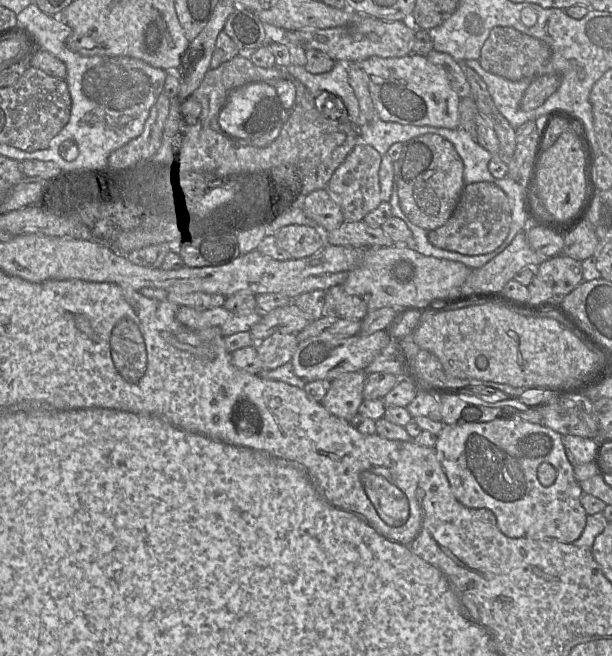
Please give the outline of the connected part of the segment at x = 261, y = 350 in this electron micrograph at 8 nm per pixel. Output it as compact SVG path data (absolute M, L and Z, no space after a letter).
M276 332L253 345L256 346L262 370L272 370L292 360L299 341L295 333Z

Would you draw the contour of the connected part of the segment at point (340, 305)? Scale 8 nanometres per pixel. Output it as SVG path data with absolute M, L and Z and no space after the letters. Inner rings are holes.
M342 285L326 290L323 316L362 320L368 311L365 301L360 296L348 294Z

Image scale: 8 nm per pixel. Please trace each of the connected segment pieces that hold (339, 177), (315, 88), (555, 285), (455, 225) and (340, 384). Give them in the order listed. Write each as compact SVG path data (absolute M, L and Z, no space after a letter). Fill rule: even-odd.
M359 141L330 178L327 190L339 204L345 221L362 221L382 202L379 180L381 160L382 155L374 147Z
M336 62L331 71L320 74L312 74L304 66L294 64L289 65L287 71L305 85L314 99L322 91L328 91L340 97L350 118L354 122L360 121L359 103L348 81L346 63Z
M563 255L543 261L535 268L535 275L551 288L559 301L583 282L581 261Z
M492 182L466 184L450 219L441 227L428 232L434 246L464 255L483 255L496 250L506 239L512 222L507 194Z
M356 371L344 373L333 379L321 404L331 414L350 422L364 400L366 378L365 371Z

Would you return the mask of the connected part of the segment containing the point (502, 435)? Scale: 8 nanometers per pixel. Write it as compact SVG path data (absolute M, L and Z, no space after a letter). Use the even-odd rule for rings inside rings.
M502 417L482 423L444 424L434 448L457 500L468 508L492 511L506 536L553 538L567 544L581 536L588 516L580 502L583 491L566 456L562 435L556 431L543 424Z

